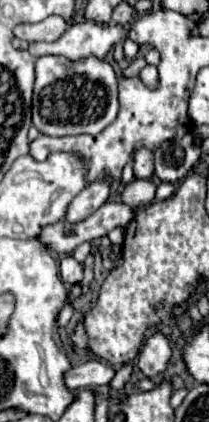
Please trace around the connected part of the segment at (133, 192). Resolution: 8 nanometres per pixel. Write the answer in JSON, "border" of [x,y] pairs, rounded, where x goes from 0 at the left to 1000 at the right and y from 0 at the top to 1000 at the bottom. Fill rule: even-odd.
{"border":[[[641,424],[622,438],[603,438],[603,448],[584,453],[584,476],[603,486],[622,486],[632,495],[708,486],[737,476],[737,457],[746,457],[746,438],[727,429],[670,429]]]}

